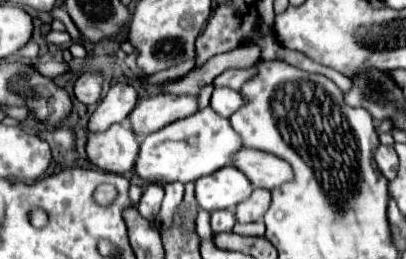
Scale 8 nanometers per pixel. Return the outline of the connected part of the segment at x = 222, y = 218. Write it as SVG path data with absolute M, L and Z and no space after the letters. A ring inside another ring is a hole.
M216 210L212 214L212 232L232 230L234 224L236 224L236 216L232 210Z

